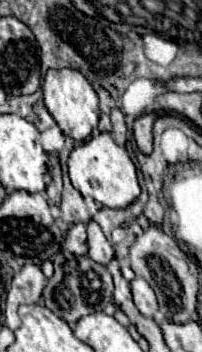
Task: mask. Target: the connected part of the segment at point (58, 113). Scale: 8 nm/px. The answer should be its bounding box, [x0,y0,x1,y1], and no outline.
[43,69,99,141]

